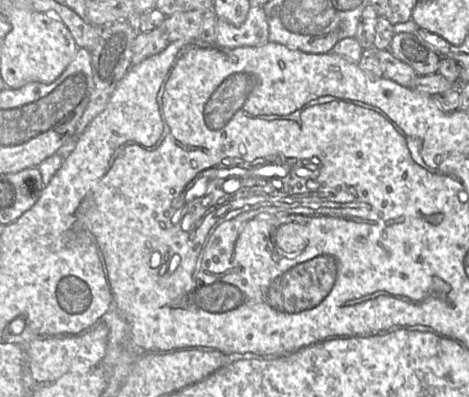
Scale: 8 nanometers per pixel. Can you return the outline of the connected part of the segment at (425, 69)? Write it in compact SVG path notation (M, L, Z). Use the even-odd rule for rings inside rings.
M395 33L388 49L395 58L410 65L418 76L438 73L439 61L443 57L417 33Z

